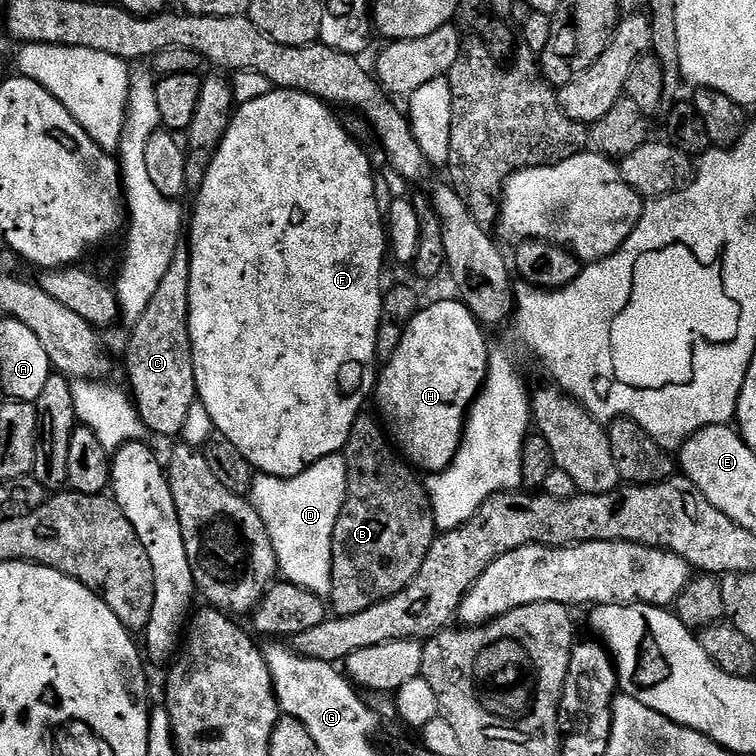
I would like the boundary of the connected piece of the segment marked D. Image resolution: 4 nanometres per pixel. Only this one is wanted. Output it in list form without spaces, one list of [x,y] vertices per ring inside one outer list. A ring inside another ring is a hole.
[[[340,454],[314,462],[314,466],[310,466],[302,474],[291,476],[289,480],[260,474],[252,481],[250,499],[272,538],[276,562],[283,579],[289,584],[297,584],[299,588],[310,590],[321,598],[331,597],[332,594],[332,535],[347,489],[346,462]]]

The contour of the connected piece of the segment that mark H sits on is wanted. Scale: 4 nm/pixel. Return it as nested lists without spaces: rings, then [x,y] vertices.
[[[460,298],[425,303],[415,318],[403,325],[401,332],[404,333],[401,334],[388,365],[379,369],[374,385],[374,401],[380,407],[379,419],[401,457],[421,473],[445,472],[452,465],[456,451],[460,449],[468,410],[480,395],[484,379],[488,377],[490,347],[484,341],[483,331],[485,329],[480,321],[474,318],[474,314]]]

